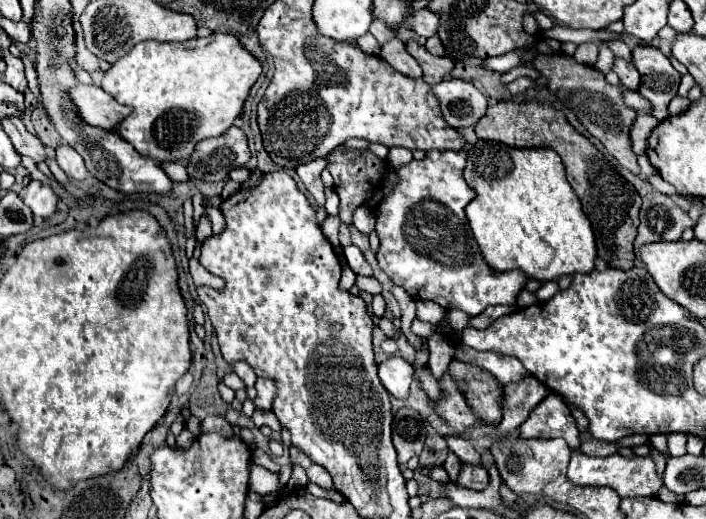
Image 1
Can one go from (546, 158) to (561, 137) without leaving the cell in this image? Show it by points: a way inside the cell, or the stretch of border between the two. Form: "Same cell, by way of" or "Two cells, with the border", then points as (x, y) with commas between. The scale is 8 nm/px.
Two cells, with the border (495, 141), (520, 149), (532, 147), (552, 148), (562, 158), (568, 183), (570, 183), (581, 201)

